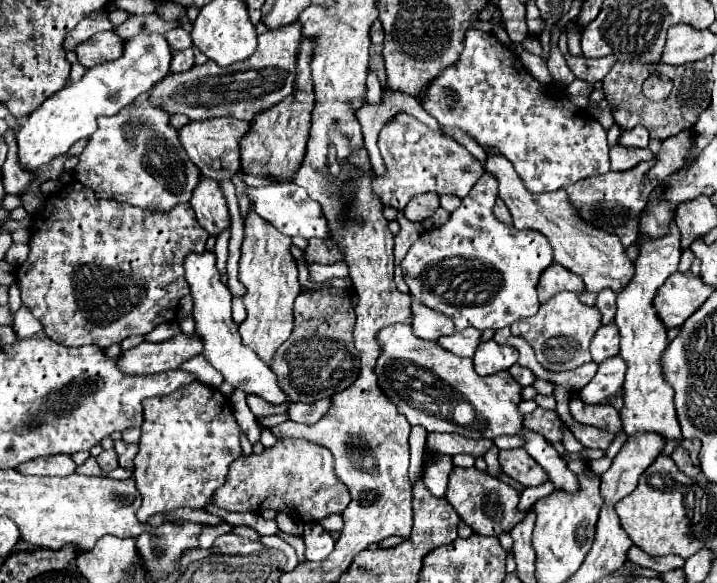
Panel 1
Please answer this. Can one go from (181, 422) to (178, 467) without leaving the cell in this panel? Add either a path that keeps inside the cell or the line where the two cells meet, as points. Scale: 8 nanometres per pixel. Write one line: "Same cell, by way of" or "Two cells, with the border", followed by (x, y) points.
Same cell, by way of (184, 445)

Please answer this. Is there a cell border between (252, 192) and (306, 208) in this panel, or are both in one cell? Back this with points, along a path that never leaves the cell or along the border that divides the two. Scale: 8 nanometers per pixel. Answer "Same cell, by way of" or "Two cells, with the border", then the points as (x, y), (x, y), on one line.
Same cell, by way of (305, 209)

